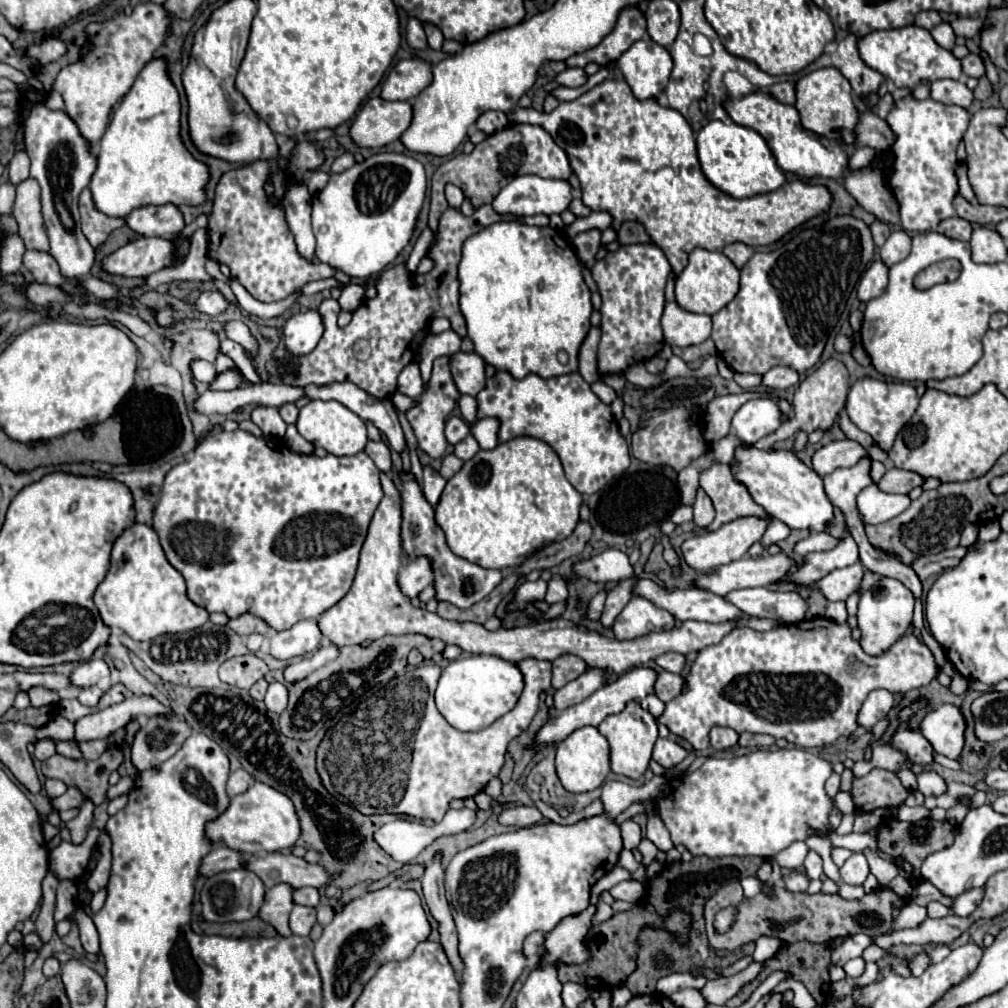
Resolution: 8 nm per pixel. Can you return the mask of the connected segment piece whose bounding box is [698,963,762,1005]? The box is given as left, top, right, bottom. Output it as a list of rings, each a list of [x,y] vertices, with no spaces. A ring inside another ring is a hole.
[[[750,963],[744,971],[740,971],[738,975],[734,977],[728,977],[728,979],[712,979],[712,981],[706,981],[706,985],[700,991],[702,999],[706,1003],[714,1003],[714,1005],[724,1005],[730,997],[734,997],[742,985],[750,983],[758,973],[762,971],[762,963]]]

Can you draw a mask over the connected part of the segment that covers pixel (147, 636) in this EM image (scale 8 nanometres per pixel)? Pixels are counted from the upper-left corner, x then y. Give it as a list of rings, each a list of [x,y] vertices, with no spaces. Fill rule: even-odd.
[[[132,523],[114,541],[110,569],[96,587],[94,603],[108,627],[122,629],[134,641],[152,641],[164,633],[192,631],[208,621],[208,611],[188,599],[184,577],[168,563],[156,531],[144,523]]]

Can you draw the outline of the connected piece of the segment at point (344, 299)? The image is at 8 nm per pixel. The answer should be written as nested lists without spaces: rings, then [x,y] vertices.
[[[348,285],[346,289],[342,289],[342,295],[338,299],[342,311],[348,313],[352,313],[362,301],[364,301],[364,285]]]

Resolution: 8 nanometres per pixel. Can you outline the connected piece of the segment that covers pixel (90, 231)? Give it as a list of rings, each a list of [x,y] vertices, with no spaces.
[[[84,189],[80,193],[78,203],[80,203],[80,215],[82,215],[82,231],[90,239],[92,247],[100,247],[114,229],[126,225],[124,219],[106,217],[104,213],[96,211],[96,207],[92,203],[92,193],[88,189]]]

